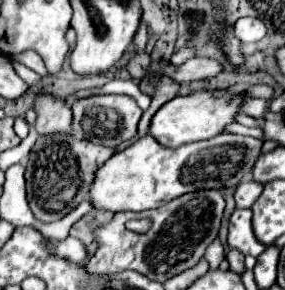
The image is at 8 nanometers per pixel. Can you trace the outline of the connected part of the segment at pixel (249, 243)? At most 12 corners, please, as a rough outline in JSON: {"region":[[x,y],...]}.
{"region":[[251,210],[231,214],[227,246],[255,258],[265,246],[255,240]]}

